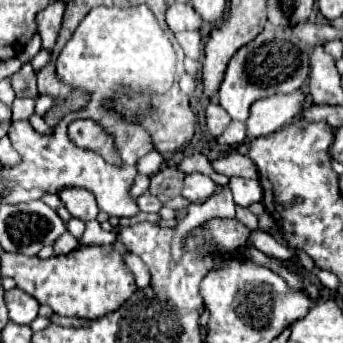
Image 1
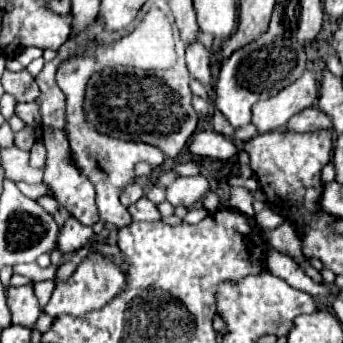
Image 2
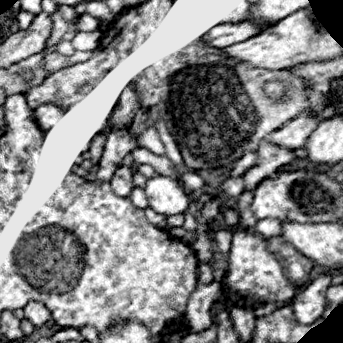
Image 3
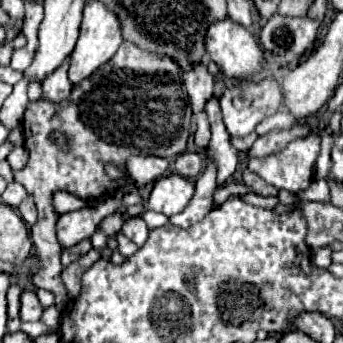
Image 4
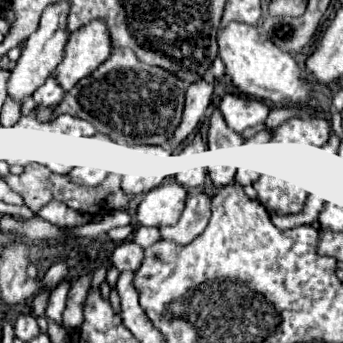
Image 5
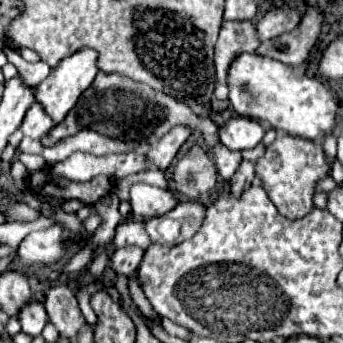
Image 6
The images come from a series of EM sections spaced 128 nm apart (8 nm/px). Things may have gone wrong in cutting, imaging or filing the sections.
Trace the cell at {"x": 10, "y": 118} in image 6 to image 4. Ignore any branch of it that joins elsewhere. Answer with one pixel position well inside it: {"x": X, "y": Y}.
{"x": 57, "y": 35}

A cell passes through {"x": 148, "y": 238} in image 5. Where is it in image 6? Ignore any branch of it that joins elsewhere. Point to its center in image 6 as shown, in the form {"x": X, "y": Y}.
{"x": 130, "y": 234}

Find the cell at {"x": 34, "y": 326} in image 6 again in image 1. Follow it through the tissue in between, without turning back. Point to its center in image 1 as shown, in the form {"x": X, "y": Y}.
{"x": 23, "y": 308}

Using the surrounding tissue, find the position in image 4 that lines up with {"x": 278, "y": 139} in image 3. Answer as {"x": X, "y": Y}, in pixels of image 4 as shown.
{"x": 193, "y": 69}

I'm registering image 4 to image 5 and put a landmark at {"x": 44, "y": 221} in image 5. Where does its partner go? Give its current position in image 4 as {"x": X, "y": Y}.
{"x": 46, "y": 210}

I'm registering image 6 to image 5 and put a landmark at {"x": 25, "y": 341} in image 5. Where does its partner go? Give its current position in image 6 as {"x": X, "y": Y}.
{"x": 28, "y": 324}

